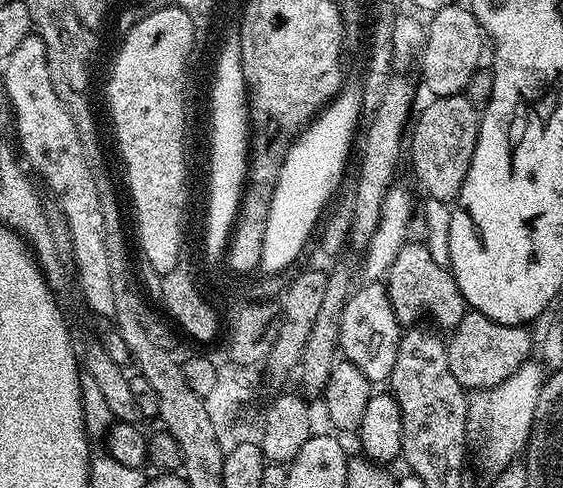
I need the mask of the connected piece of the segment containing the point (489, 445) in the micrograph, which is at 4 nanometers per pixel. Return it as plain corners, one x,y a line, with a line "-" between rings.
538,361
523,362
512,375
499,386
491,389
476,389
470,395
467,404
467,424
472,431
479,433
479,454
483,457
483,466
490,472
498,472
510,466
526,449
527,441
531,438
531,425
537,408
539,390
545,381
545,370

